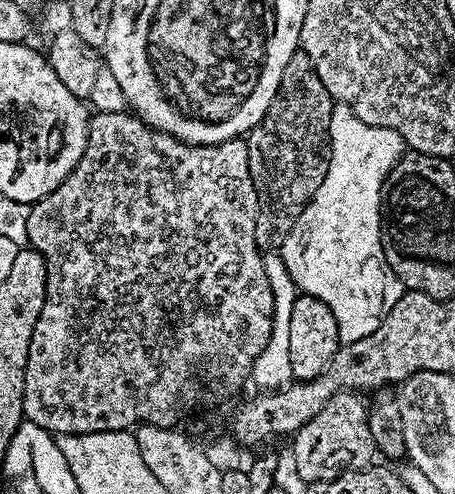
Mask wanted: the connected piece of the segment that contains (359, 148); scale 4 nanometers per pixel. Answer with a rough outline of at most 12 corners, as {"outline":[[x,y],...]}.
{"outline":[[334,104],[325,178],[279,250],[342,345],[407,291],[381,246],[394,129]]}

